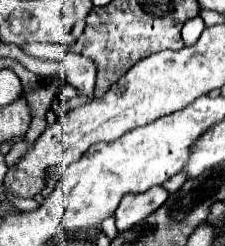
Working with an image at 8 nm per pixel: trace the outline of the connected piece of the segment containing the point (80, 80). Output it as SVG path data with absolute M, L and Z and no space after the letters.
M67 51L65 59L61 61L59 75L77 89L83 97L93 97L93 85L95 85L95 65L87 57L79 57L71 51Z

